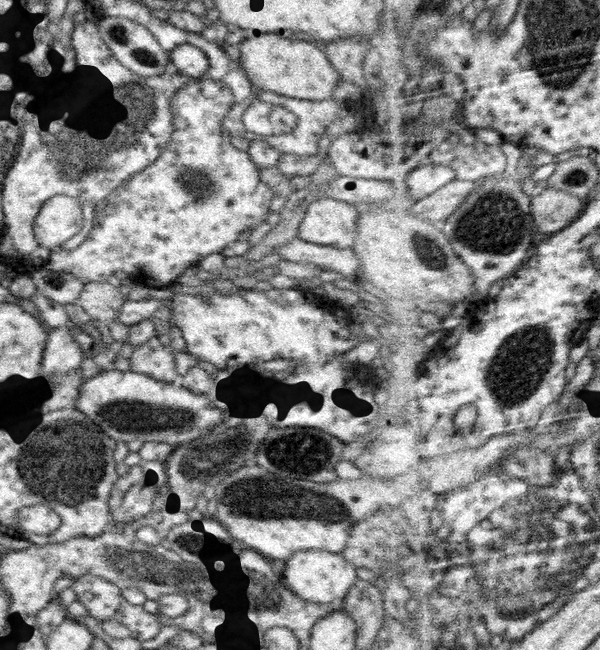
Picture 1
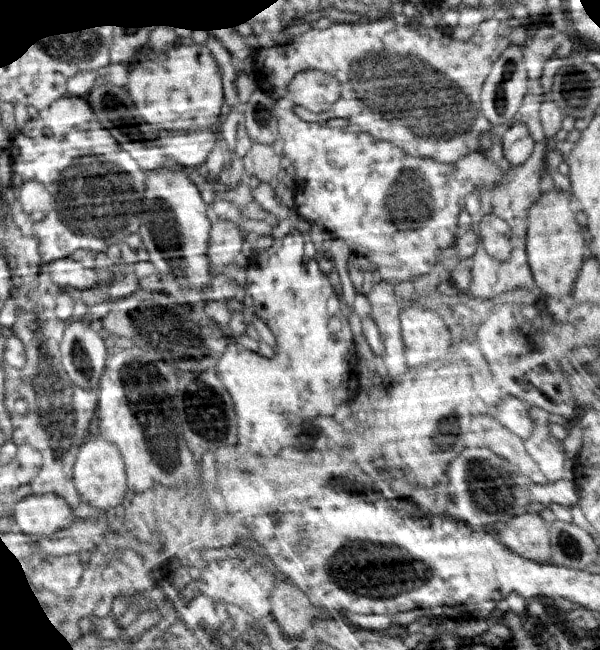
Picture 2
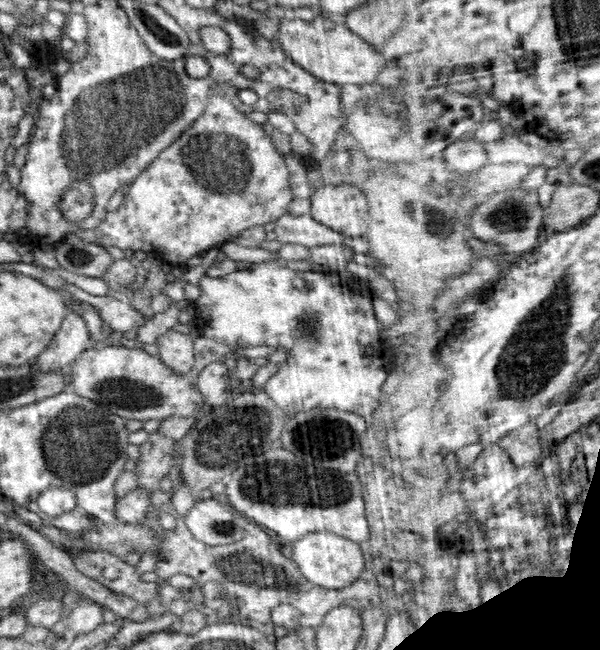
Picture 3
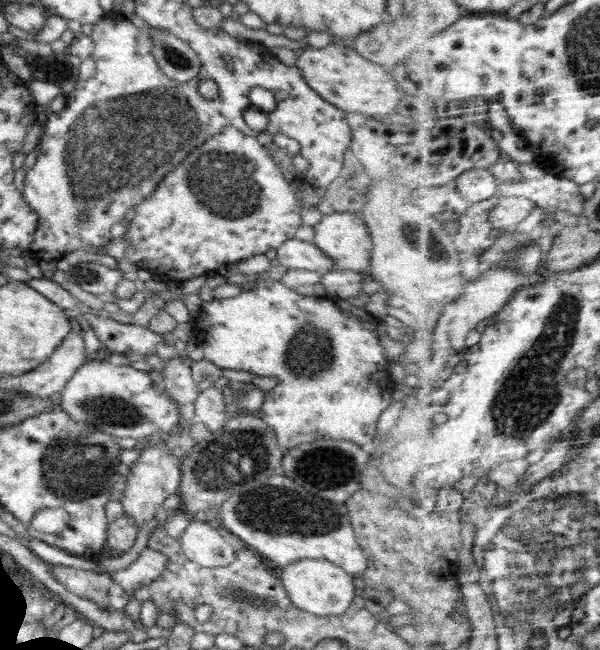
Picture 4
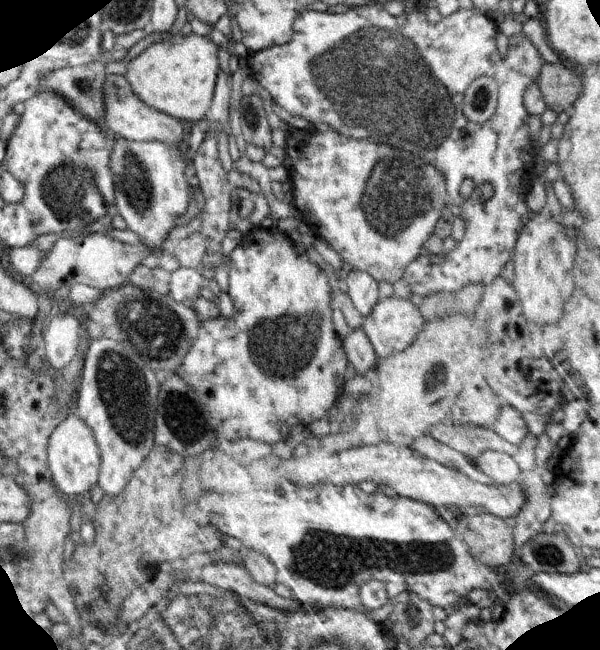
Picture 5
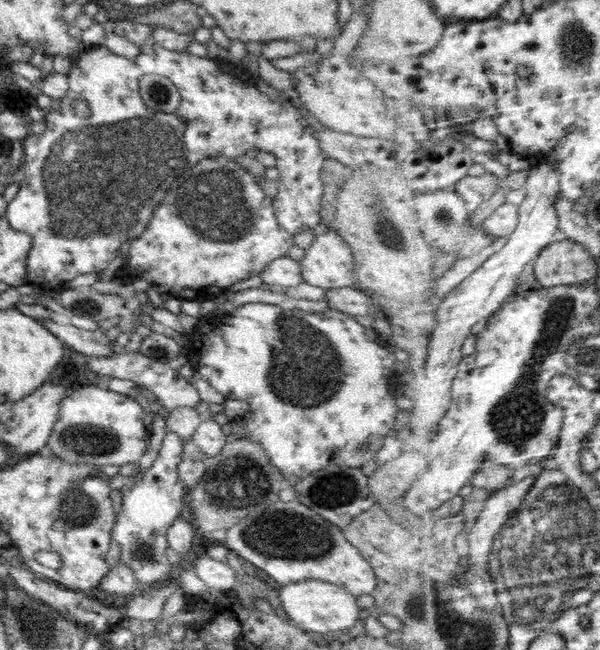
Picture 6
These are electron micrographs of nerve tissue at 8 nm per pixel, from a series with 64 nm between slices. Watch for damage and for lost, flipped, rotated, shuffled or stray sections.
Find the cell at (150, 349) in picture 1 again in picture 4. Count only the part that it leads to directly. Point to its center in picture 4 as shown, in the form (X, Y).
(177, 380)

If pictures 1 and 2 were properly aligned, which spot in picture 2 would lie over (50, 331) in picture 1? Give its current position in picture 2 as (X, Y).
(211, 129)

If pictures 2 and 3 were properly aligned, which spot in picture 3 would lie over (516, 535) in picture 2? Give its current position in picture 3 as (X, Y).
(565, 210)

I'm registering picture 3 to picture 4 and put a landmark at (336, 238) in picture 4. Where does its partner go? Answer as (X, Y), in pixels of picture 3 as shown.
(332, 210)

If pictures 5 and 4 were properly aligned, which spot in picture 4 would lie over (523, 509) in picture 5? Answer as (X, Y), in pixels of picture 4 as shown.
(564, 208)

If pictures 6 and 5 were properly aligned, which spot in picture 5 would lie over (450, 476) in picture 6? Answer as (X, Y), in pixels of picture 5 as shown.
(243, 521)

